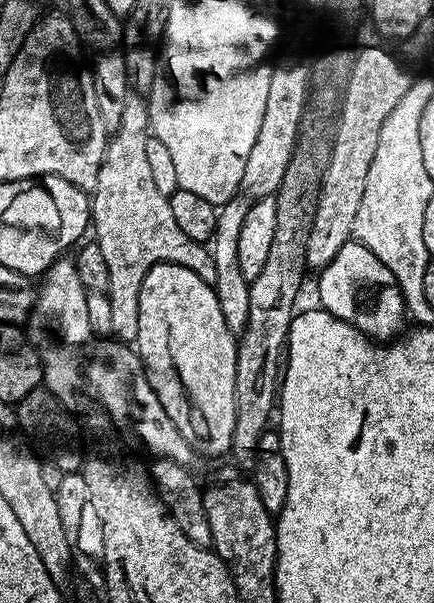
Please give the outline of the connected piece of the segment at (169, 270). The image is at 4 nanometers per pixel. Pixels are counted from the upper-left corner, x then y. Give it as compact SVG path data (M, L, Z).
M157 264L142 275L136 351L156 398L160 398L160 406L176 422L176 430L184 434L195 453L218 456L230 452L236 423L237 350L236 333L228 328L211 284L192 274L192 270L175 264Z

